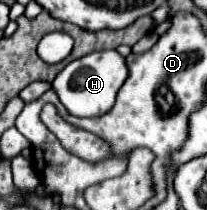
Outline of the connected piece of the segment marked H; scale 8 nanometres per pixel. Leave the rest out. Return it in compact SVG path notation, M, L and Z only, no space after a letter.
M100 50L78 60L72 60L52 82L52 90L56 90L64 108L78 118L98 118L104 116L116 100L116 92L128 78L128 68L124 58L116 50Z

